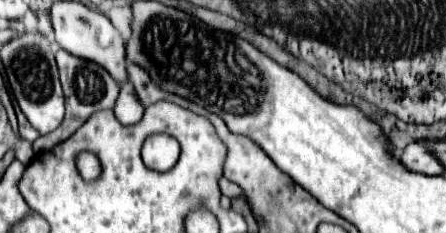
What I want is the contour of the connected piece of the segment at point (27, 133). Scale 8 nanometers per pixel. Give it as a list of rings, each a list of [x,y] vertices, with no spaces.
[[[18,113],[18,133],[20,133],[20,137],[22,139],[26,139],[26,141],[36,141],[38,137],[40,137],[40,133],[34,129],[34,127],[28,127],[28,121],[26,121],[26,117],[22,115],[22,113]]]

